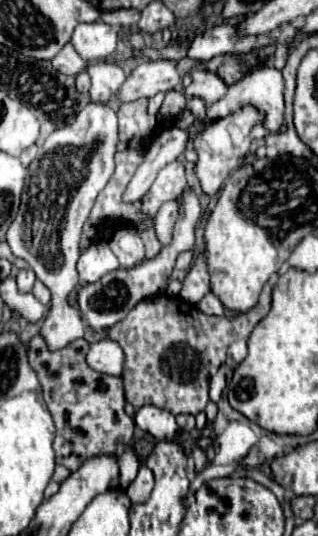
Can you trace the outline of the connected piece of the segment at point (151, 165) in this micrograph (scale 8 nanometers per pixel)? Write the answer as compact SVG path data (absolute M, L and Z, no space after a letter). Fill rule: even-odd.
M170 126L160 136L152 140L144 154L144 162L138 166L134 178L124 190L124 202L140 202L146 190L152 186L156 174L164 168L164 164L176 160L186 148L186 132L178 126Z

